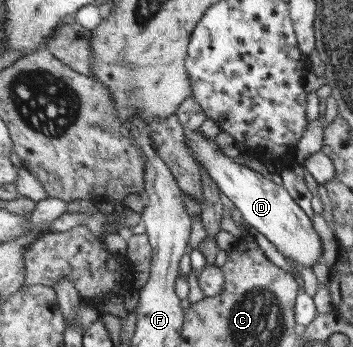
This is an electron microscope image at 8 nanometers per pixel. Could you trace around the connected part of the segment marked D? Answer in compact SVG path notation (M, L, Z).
M197 130L185 135L184 145L194 162L205 169L205 173L217 184L217 189L233 203L244 223L264 235L283 257L311 269L313 264L321 260L323 247L312 227L312 221L279 185L255 173L243 163L238 163L236 159L225 157L213 139L201 137Z

